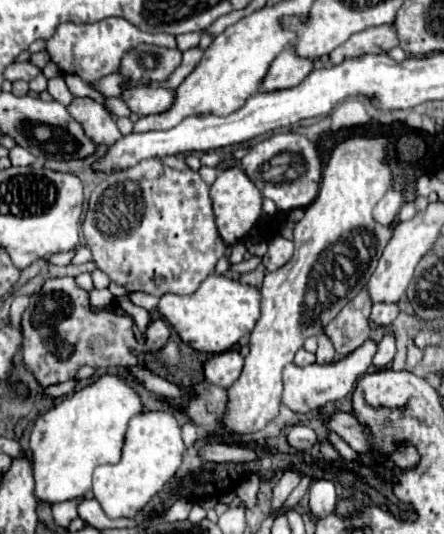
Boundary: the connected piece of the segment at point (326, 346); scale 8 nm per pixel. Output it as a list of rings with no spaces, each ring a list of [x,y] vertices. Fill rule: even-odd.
[[[320,333],[318,335],[318,351],[316,351],[316,363],[324,365],[324,363],[332,363],[334,361],[334,347],[332,347],[332,341],[328,339],[326,333]]]

